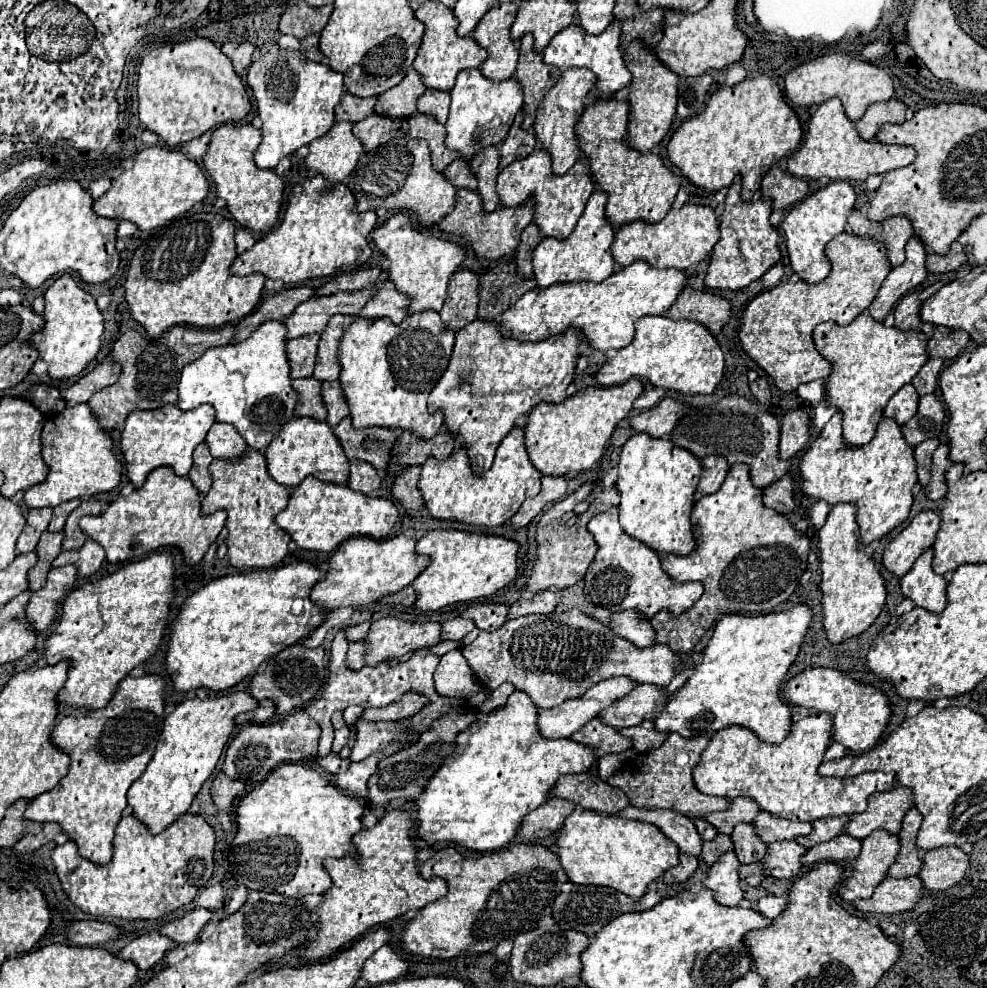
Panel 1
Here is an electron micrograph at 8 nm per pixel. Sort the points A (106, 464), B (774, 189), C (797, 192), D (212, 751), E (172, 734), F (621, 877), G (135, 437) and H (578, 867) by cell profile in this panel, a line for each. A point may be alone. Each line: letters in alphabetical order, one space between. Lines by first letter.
A
B C
D E
F H
G

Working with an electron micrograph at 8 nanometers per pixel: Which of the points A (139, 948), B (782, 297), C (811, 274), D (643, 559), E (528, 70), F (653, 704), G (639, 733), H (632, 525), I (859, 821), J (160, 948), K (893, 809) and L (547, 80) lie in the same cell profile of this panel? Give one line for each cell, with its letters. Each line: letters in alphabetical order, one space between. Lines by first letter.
A J
B
C
D
E L
F
G
H
I K

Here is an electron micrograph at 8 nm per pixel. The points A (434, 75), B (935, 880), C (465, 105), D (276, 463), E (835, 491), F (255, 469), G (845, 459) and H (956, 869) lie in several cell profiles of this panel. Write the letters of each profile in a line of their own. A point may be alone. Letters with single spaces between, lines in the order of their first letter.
A
B H
C
D
E G
F

